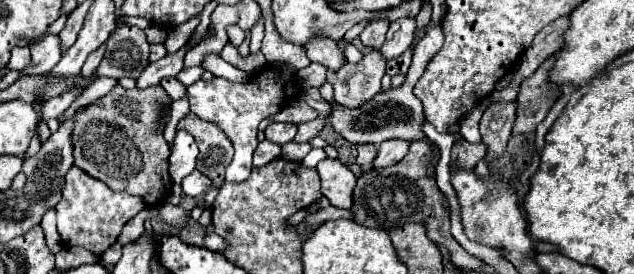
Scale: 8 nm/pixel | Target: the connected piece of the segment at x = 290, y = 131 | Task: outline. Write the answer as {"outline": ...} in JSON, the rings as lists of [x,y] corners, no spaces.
{"outline":[[[270,123],[264,133],[266,133],[268,141],[284,145],[284,143],[288,143],[288,141],[294,139],[296,125],[290,125],[290,123]]]}

